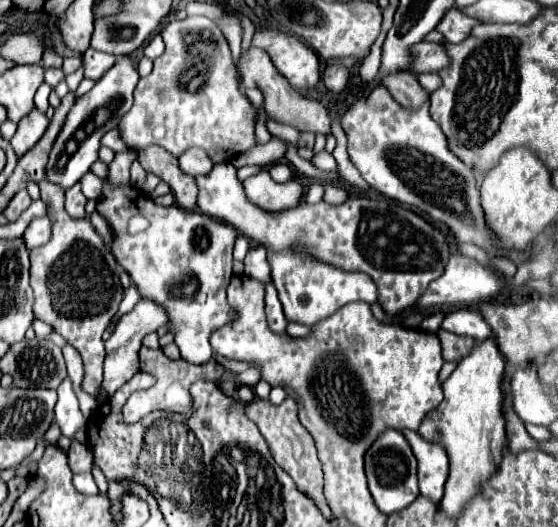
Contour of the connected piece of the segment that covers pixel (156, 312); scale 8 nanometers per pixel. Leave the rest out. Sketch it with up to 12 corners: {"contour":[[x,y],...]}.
{"contour":[[152,301],[126,313],[104,343],[104,389],[114,395],[140,369],[148,333],[166,325]]}

